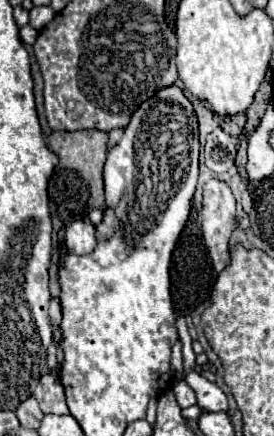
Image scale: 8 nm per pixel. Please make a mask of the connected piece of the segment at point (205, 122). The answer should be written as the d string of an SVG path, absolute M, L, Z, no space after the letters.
M180 78L175 81L175 84L178 85L180 89L182 89L183 93L191 101L191 103L194 103L199 125L199 138L206 139L206 135L208 135L208 133L210 133L214 127L218 127L218 125L214 125L214 117L212 117L212 111L210 111L210 109L208 109L208 107L206 107L202 101L198 101L197 98L194 98L190 94Z

